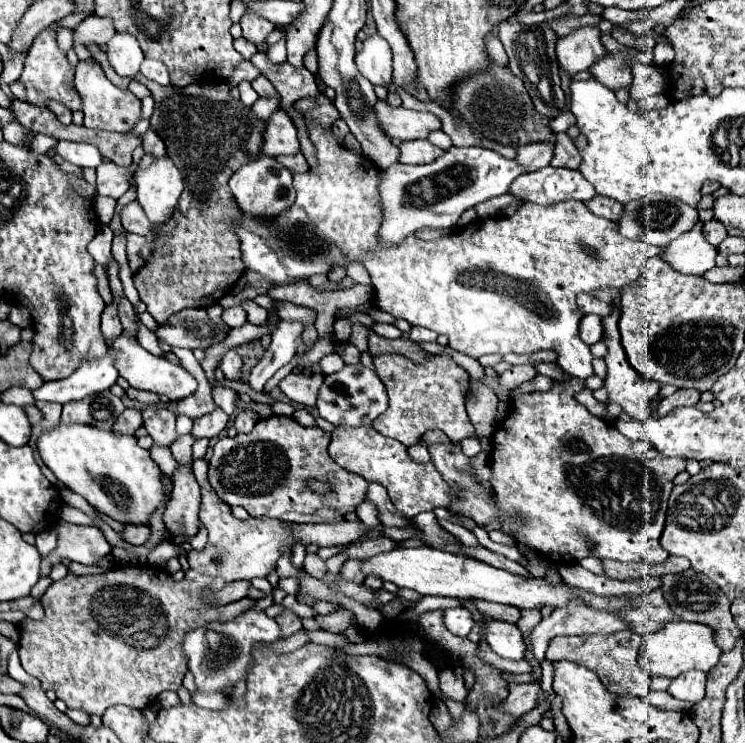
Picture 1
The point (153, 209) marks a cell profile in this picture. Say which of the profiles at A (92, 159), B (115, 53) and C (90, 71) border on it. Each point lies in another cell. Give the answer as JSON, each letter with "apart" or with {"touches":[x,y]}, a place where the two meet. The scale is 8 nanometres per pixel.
{"A":"apart","B":"apart","C":"apart"}

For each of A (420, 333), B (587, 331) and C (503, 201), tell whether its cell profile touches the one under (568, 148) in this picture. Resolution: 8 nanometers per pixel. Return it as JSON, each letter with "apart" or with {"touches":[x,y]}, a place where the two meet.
{"A":"apart","B":"apart","C":"apart"}

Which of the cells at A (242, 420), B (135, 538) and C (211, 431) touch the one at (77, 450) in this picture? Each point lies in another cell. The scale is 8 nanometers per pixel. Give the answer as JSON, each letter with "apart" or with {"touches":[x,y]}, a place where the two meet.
{"A":"apart","B":{"touches":[135,524]},"C":"apart"}

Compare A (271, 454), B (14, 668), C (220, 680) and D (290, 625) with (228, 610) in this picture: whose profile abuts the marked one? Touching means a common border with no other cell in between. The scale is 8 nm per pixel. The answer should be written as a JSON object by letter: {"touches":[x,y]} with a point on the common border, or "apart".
{"A":{"touches":[213,487]},"B":{"touches":[25,669]},"C":{"touches":[203,625]},"D":"apart"}

